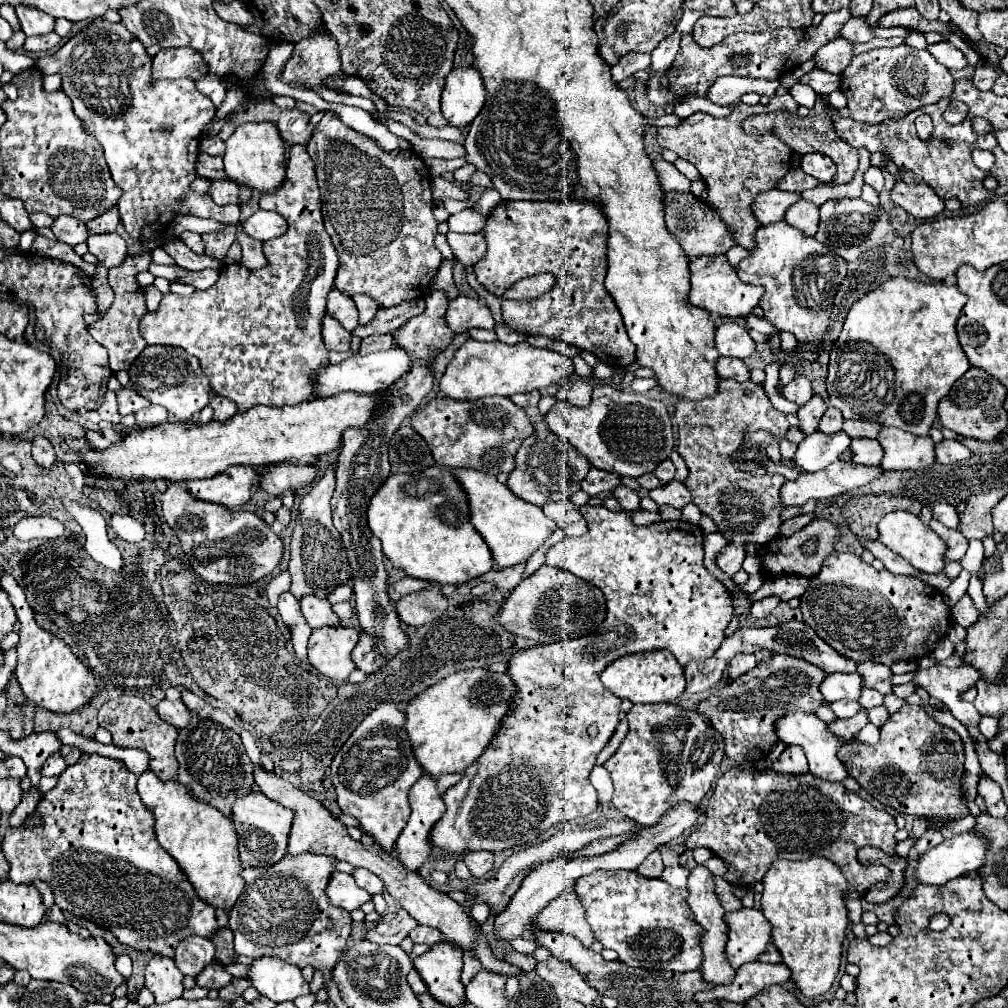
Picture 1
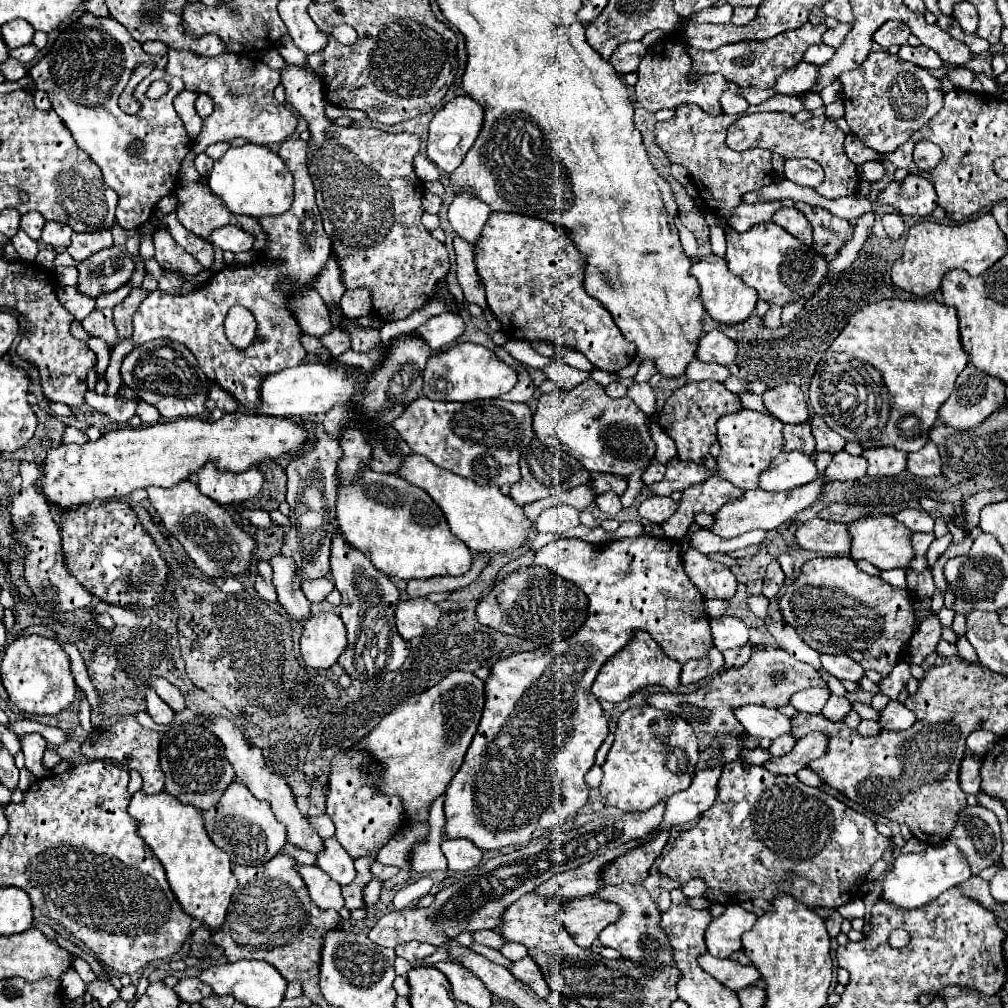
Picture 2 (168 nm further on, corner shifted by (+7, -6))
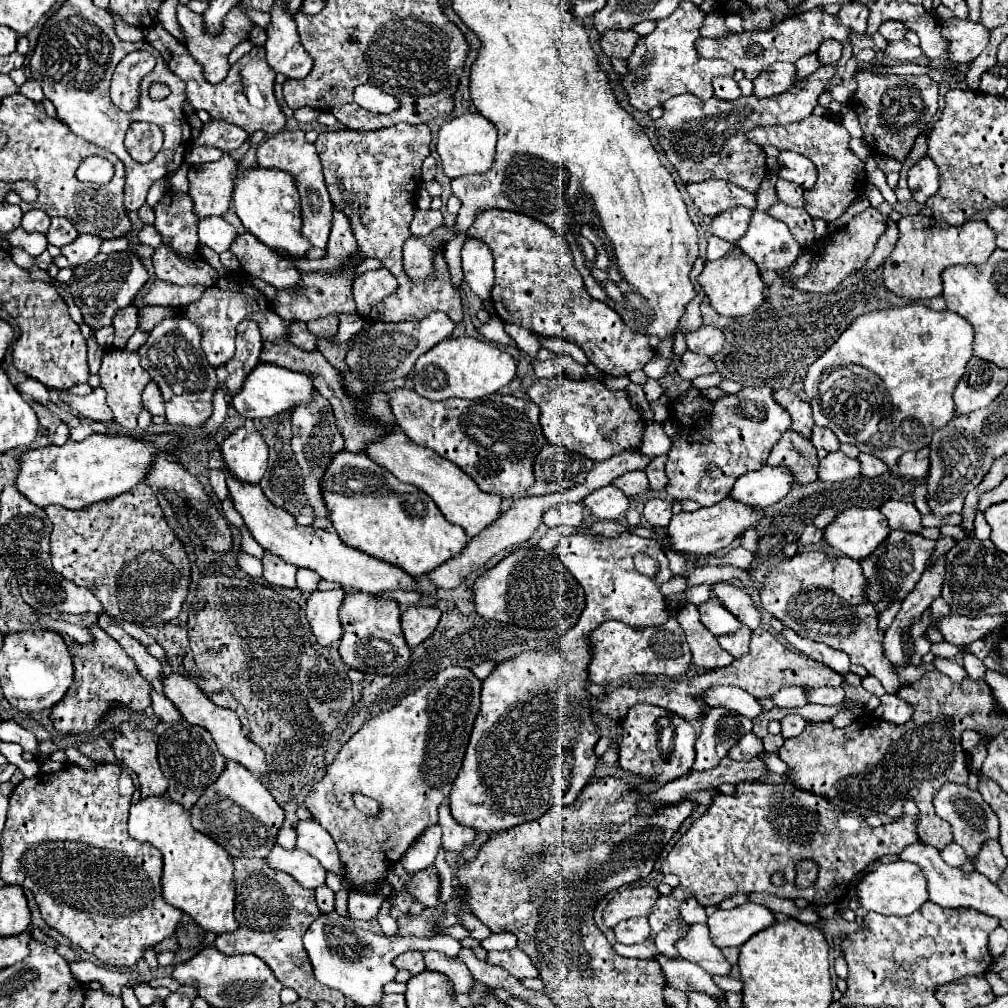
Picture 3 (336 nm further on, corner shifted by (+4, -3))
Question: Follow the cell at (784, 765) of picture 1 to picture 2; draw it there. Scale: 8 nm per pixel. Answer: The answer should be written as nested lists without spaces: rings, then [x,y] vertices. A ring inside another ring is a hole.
[[[783,734],[781,738],[775,738],[775,740],[771,742],[769,750],[771,750],[771,754],[777,758],[777,756],[783,756],[783,754],[789,754],[793,746],[795,746],[793,736],[791,736],[791,734]]]

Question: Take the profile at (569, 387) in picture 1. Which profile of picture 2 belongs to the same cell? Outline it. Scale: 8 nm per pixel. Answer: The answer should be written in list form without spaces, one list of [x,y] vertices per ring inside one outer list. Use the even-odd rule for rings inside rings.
[[[563,360],[551,362],[549,366],[543,368],[543,372],[545,372],[547,378],[551,378],[559,388],[565,388],[565,390],[571,390],[573,386],[577,386],[577,384],[581,384],[585,378],[589,378],[589,372],[571,368],[571,366],[565,364]]]

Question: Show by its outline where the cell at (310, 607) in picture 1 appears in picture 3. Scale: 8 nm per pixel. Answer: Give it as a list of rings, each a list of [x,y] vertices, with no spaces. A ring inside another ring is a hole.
[[[264,553],[264,559],[262,559],[262,565],[264,565],[264,579],[270,583],[270,585],[276,585],[276,587],[286,587],[286,589],[296,589],[296,567],[292,567],[290,563],[284,563],[284,559],[280,559],[278,555],[272,555],[272,553]]]

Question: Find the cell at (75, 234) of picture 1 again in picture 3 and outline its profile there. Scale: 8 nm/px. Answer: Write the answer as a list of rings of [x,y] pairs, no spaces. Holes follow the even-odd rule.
[[[52,217],[52,223],[50,223],[46,237],[48,237],[48,243],[52,243],[56,247],[64,247],[78,237],[78,231],[72,227],[72,223],[68,219]]]

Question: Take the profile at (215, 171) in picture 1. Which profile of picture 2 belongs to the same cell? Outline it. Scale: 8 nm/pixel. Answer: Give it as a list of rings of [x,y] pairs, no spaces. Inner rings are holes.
[[[199,154],[199,156],[195,158],[195,168],[197,168],[197,172],[199,172],[201,176],[209,176],[209,170],[213,168],[213,160],[211,160],[207,154]]]

